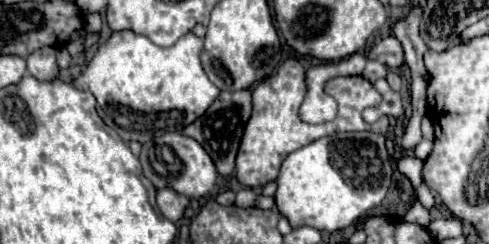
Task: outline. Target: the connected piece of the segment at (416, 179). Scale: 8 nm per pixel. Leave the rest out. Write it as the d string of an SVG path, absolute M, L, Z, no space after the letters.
M408 157L408 159L398 161L398 169L410 179L414 193L416 193L416 189L418 189L420 183L422 183L422 165L424 165L424 163L422 163L420 159L416 159L416 157Z

